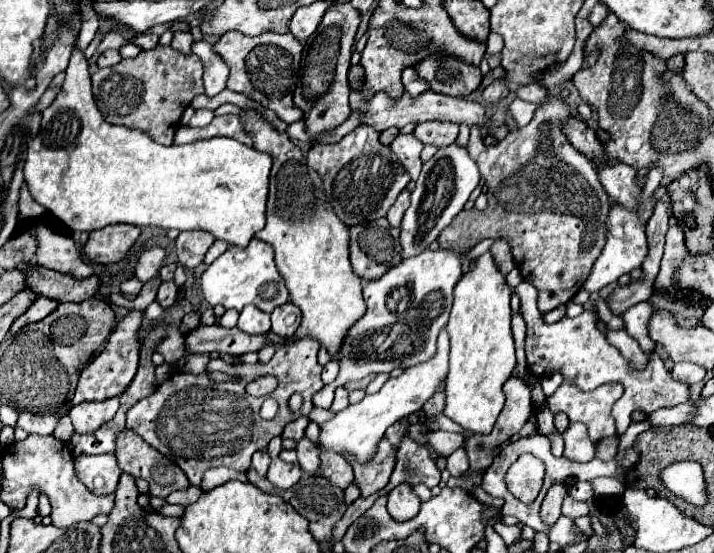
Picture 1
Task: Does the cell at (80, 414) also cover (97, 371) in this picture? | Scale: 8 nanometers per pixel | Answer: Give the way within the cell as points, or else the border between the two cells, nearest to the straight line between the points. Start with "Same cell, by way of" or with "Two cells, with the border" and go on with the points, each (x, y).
Two cells, with the border (70, 406), (84, 402), (101, 402), (105, 401), (105, 399), (119, 397)

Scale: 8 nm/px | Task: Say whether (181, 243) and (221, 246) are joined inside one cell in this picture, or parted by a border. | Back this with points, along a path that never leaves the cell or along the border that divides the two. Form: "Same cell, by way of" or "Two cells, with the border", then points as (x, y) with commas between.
Two cells, with the border (204, 263), (204, 258), (207, 254), (207, 251), (213, 246), (213, 243), (216, 240)

